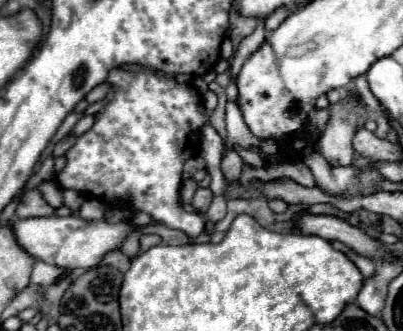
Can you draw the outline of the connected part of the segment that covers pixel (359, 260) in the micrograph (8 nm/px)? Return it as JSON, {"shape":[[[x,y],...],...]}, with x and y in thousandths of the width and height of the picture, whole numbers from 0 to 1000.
{"shape":[[[821,731],[821,737],[826,737],[826,749],[831,749],[831,755],[851,761],[866,785],[876,785],[876,798],[896,816],[896,828],[901,828],[906,840],[926,834],[926,822],[931,822],[931,792],[926,792],[926,785],[916,785],[916,779],[906,779],[906,773],[886,767],[886,761],[876,761],[871,749],[861,749],[861,743],[856,743],[856,737],[846,737],[846,731]]]}

